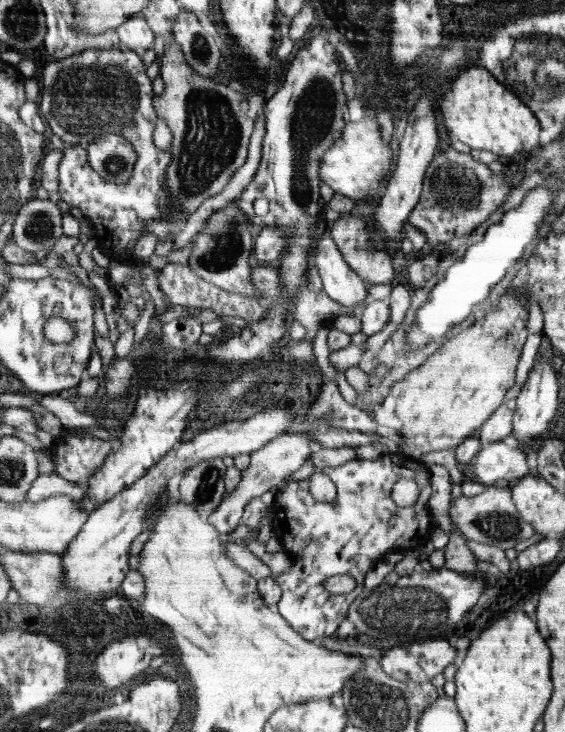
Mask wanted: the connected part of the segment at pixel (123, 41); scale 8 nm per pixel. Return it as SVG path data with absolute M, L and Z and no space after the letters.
M135 13L116 30L120 46L136 51L138 55L143 56L155 40L154 32L142 14Z

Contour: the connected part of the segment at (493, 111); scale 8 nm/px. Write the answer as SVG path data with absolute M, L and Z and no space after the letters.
M466 68L452 80L442 94L442 124L450 136L468 145L471 149L492 151L499 156L513 156L523 150L532 152L538 144L540 124L524 106L518 95L504 83L490 76L484 68Z

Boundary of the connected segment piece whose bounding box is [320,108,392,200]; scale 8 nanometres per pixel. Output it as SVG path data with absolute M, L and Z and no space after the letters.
M368 108L367 113L360 120L353 118L329 153L325 154L324 161L320 165L322 182L330 186L335 194L358 200L368 194L370 182L378 182L390 170L392 150L382 144L380 128L378 128L378 122L374 120L376 120L376 114L372 108Z

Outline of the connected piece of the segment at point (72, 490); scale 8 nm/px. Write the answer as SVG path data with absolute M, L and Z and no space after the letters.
M54 472L43 474L37 478L28 493L26 502L36 503L52 496L68 496L74 502L81 502L83 500L83 492L86 487L83 484L76 484L64 480L61 476L56 475Z

